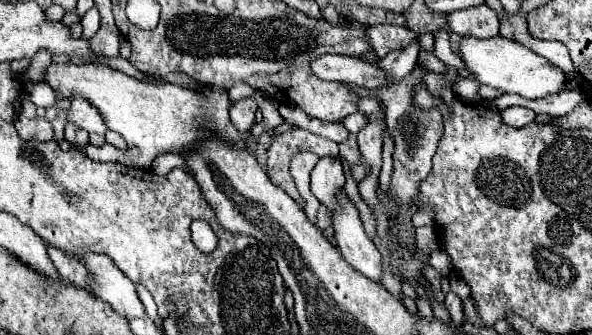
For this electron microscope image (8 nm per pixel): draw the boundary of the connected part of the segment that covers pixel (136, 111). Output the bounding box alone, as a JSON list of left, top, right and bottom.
[41,63,247,169]

